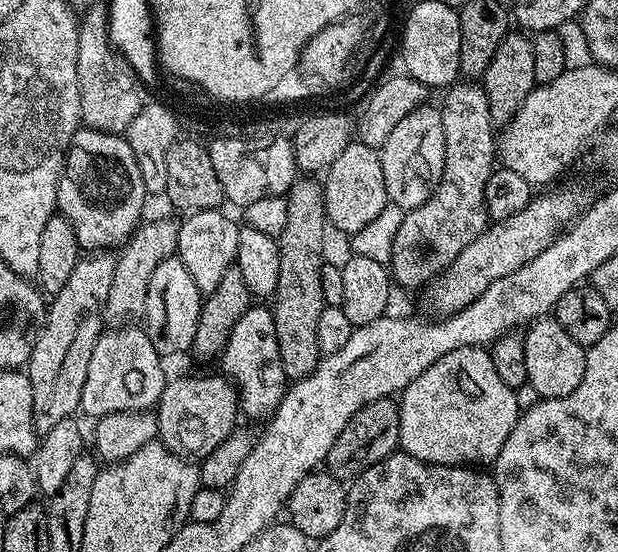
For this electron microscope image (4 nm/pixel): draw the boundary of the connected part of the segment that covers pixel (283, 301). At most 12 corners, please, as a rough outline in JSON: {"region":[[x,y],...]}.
{"region":[[300,178],[278,238],[278,364],[319,366],[324,190]]}

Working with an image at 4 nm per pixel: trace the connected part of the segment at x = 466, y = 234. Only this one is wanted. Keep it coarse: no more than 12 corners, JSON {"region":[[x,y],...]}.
{"region":[[457,82],[439,105],[442,178],[398,234],[454,262],[490,223],[490,102]]}

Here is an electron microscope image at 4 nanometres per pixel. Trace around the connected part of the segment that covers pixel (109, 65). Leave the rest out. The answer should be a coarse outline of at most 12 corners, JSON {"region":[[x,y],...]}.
{"region":[[104,2],[83,9],[83,127],[127,133],[141,80],[108,33]]}

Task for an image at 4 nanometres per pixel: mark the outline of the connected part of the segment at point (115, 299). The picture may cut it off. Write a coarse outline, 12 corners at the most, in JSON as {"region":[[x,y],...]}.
{"region":[[141,223],[119,249],[104,319],[143,317],[148,280],[176,250],[177,225]]}

